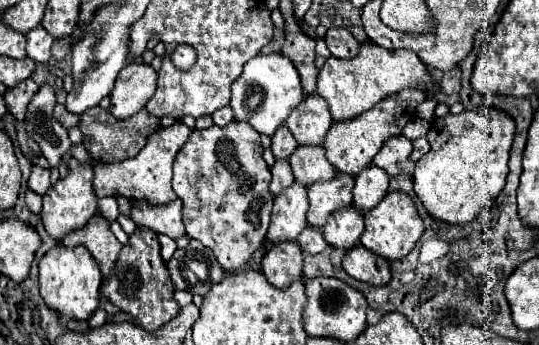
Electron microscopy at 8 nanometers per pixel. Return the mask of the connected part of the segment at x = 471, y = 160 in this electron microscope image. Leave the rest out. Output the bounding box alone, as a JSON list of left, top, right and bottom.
[414,106,514,224]

